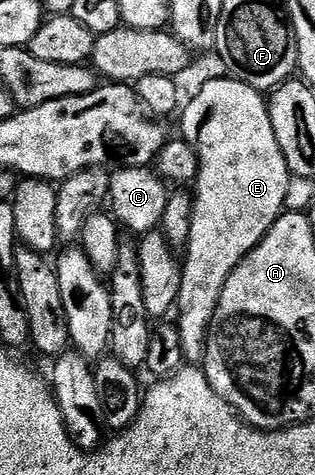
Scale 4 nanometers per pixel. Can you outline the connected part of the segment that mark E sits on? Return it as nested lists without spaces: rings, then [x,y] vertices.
[[[224,78],[203,84],[201,92],[189,104],[184,104],[185,112],[184,107],[180,112],[180,134],[195,149],[198,162],[195,180],[197,191],[192,192],[191,237],[183,255],[181,288],[175,311],[175,326],[181,338],[181,347],[185,350],[185,358],[189,361],[204,360],[205,339],[209,335],[209,326],[219,305],[223,285],[286,210],[285,198],[291,178],[283,149],[279,149],[279,141],[275,141],[275,129],[271,129],[266,96],[238,79]]]

